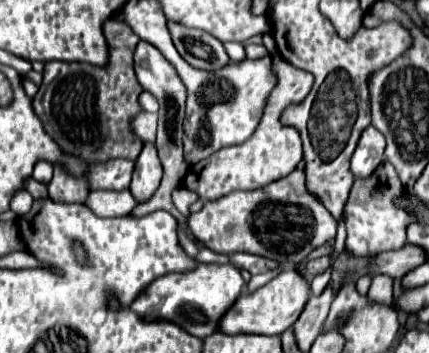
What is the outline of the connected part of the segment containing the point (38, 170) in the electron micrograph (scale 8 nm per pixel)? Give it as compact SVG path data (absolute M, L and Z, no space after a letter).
M38 162L36 168L34 168L34 180L42 182L42 184L48 184L52 180L52 166L48 162Z

